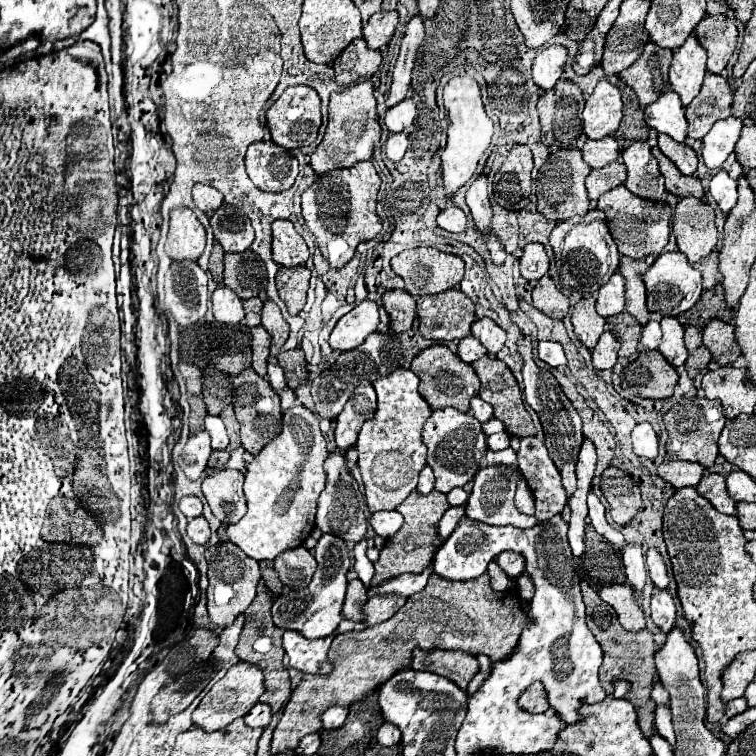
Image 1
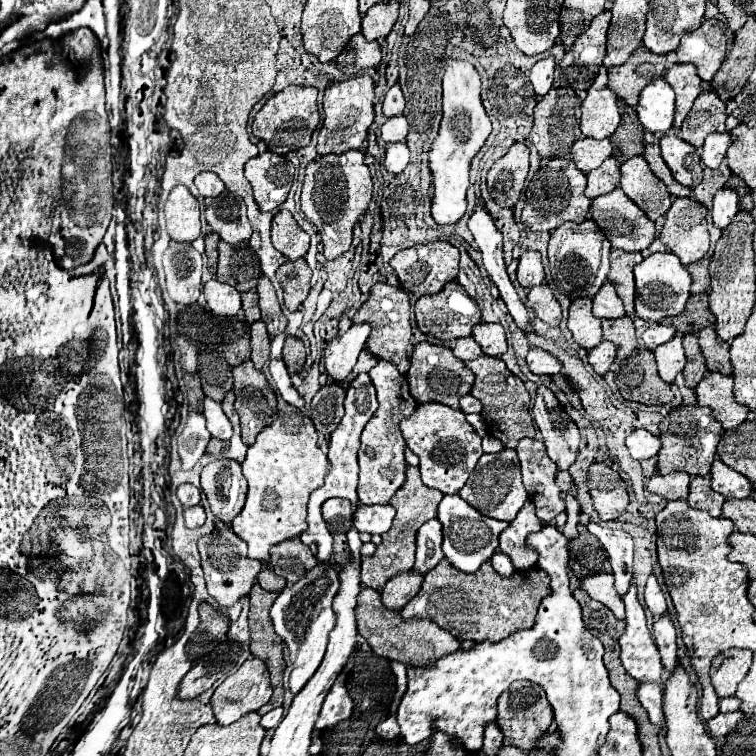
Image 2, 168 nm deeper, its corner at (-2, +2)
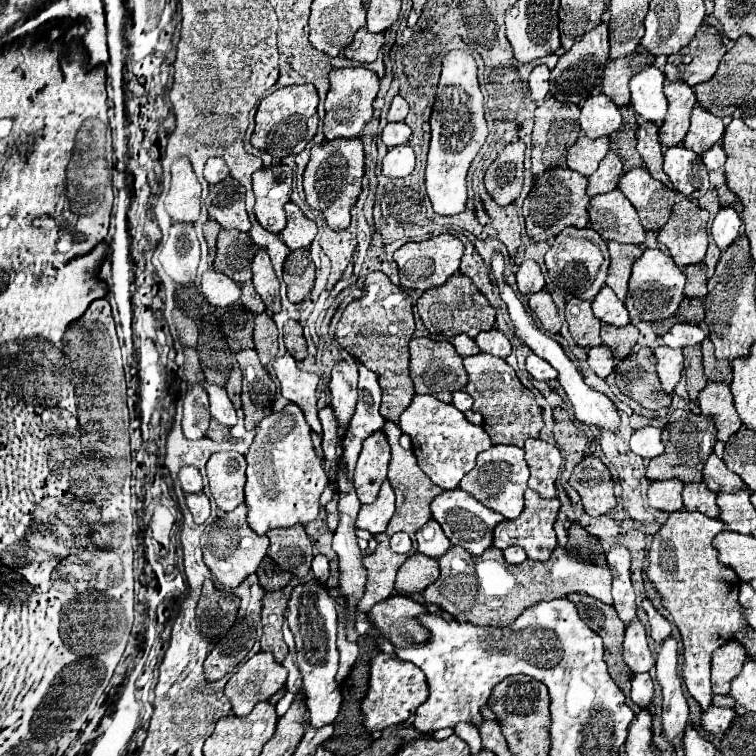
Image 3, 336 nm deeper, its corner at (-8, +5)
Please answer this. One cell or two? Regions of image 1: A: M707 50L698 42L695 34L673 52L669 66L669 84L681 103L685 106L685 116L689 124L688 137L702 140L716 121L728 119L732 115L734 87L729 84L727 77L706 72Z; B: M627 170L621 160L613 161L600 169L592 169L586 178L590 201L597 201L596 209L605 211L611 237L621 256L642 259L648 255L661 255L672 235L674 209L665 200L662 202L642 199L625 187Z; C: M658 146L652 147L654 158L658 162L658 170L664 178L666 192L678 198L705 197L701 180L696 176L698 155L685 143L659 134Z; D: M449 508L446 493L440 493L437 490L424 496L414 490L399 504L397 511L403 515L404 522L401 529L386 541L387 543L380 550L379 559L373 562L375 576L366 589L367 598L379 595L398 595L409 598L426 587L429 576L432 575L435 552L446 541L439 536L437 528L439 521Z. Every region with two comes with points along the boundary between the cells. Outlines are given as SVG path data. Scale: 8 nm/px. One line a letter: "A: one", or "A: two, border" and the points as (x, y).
A: two, border (706, 72), (698, 93), (685, 106)
B: two, border (624, 184), (618, 184), (611, 190), (608, 190), (597, 201)
C: two, border (658, 146), (678, 170), (684, 174), (695, 175)
D: two, border (431, 566), (426, 566), (417, 573), (404, 572), (370, 585)

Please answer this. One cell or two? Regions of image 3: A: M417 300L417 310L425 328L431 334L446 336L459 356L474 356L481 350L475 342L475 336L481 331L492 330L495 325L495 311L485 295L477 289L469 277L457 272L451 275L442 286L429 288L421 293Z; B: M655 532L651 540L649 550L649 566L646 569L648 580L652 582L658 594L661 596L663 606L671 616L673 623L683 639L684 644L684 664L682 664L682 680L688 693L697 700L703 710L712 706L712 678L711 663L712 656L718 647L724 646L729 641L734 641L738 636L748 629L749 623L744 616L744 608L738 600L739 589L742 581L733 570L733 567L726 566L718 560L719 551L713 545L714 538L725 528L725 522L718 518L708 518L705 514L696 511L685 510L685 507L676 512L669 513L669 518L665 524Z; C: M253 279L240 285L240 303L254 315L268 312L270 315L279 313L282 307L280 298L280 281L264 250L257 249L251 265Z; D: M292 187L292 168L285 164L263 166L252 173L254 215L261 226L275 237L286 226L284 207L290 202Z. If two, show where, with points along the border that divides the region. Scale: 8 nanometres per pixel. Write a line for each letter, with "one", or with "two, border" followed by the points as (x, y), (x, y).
A: two, border (449, 339), (457, 333), (464, 333), (474, 339)
B: one
C: two, border (252, 280), (254, 290), (261, 298), (266, 310)
D: one

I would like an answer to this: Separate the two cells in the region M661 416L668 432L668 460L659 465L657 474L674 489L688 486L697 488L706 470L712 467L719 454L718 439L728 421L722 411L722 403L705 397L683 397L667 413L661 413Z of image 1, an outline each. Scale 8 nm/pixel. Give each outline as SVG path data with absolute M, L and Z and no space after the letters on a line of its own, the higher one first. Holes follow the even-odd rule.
M683 397L679 398L667 413L661 413L661 416L668 432L666 444L668 460L699 462L706 470L712 467L719 454L718 439L728 421L722 411L722 403L705 397Z
M665 460L657 469L657 474L674 489L696 487L706 473L706 467L699 462Z

